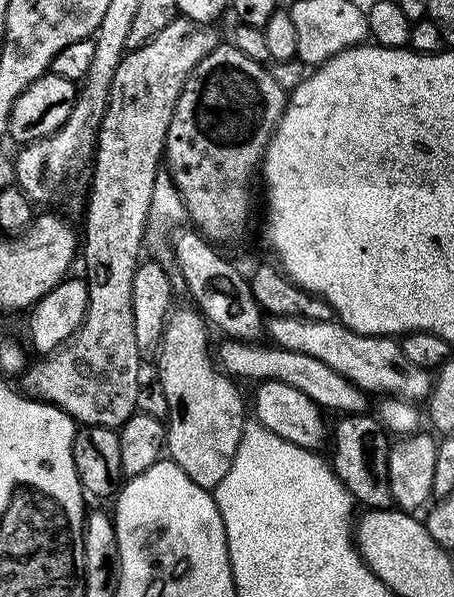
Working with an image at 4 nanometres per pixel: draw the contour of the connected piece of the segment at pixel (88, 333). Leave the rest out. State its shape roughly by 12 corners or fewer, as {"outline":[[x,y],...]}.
{"outline":[[219,43],[122,56],[85,208],[87,314],[20,373],[78,425],[138,411],[131,278],[179,94]]}

